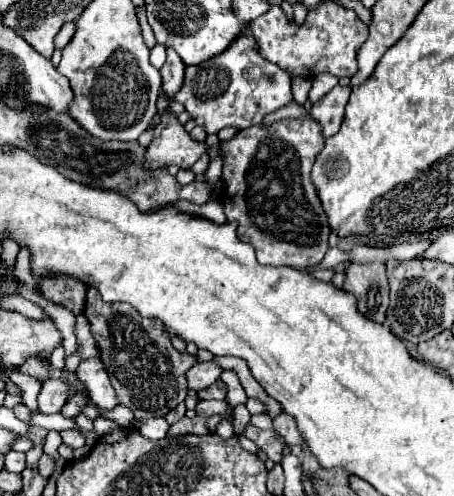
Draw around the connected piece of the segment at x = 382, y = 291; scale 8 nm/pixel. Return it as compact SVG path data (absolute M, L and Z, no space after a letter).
M350 263L342 289L356 297L358 311L366 319L384 323L388 309L388 281L384 263Z

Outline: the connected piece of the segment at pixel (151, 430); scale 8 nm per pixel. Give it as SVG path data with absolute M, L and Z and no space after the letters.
M150 419L150 421L144 421L144 423L134 423L134 429L144 437L144 439L162 439L166 435L166 429L168 429L168 423L164 419Z

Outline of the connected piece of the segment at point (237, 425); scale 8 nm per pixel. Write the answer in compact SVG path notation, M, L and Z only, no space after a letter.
M239 404L233 409L234 431L236 435L242 435L242 431L246 425L250 423L251 414L245 404Z

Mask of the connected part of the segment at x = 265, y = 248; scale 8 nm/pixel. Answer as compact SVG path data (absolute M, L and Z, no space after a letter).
M308 115L298 119L282 119L272 125L252 125L248 129L240 129L232 139L220 141L224 161L222 181L226 181L226 191L222 195L226 221L238 223L238 237L244 243L254 245L256 257L262 265L288 265L294 269L304 269L320 263L326 255L330 227L326 227L326 215L310 181L310 169L316 153L322 151L322 145L322 127Z

